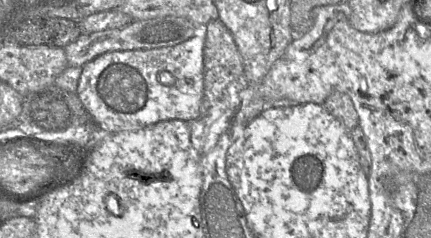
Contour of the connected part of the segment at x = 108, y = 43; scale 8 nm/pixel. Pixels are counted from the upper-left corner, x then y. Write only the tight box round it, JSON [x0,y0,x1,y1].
[55,16,198,94]

